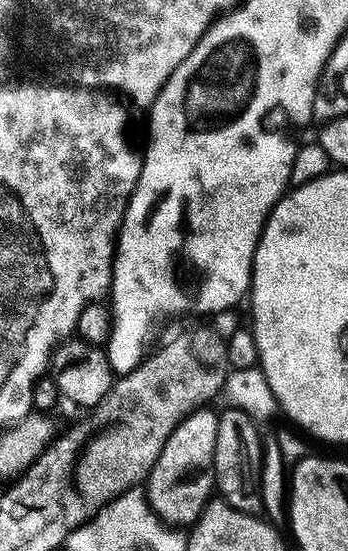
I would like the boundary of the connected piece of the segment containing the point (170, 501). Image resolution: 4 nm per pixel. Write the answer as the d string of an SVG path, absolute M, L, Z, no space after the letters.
M213 409L192 411L167 437L167 445L163 445L163 453L159 453L159 461L149 471L149 477L143 484L143 494L148 500L149 508L158 516L161 523L172 525L177 529L185 529L196 523L201 510L208 505L215 491L213 478L213 462L215 461L215 437L219 433L217 424L218 412Z

